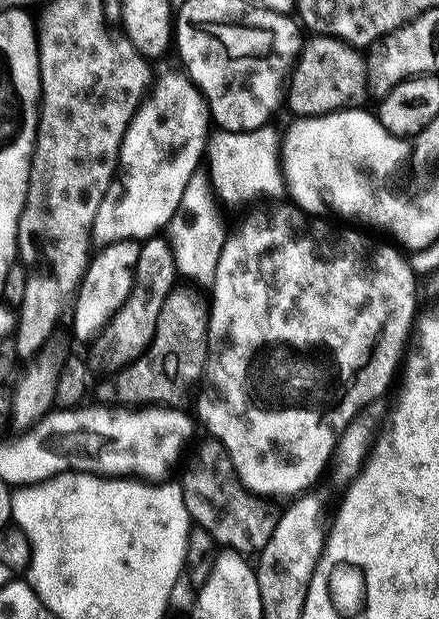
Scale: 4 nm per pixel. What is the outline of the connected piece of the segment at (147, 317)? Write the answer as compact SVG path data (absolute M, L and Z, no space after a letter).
M166 236L148 237L140 244L139 262L135 268L135 286L131 288L129 299L125 299L121 308L112 315L109 328L94 338L96 341L91 349L89 364L96 374L114 375L147 350L155 334L161 307L165 307L165 299L177 285L175 257L170 240Z

